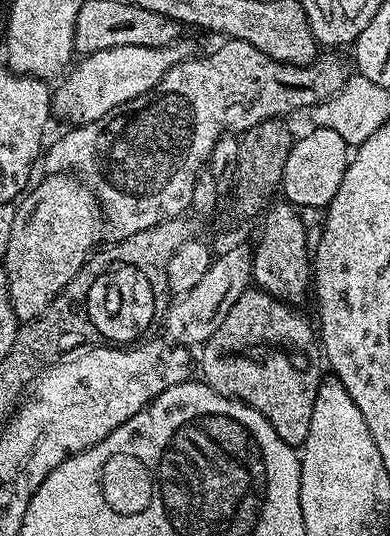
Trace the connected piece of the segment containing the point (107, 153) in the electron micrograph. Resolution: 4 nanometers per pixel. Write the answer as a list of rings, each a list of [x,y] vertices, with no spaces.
[[[226,38],[225,43],[218,51],[213,51],[210,55],[205,55],[202,59],[190,57],[182,63],[177,63],[165,76],[163,81],[159,81],[159,85],[155,85],[153,91],[148,91],[145,95],[135,97],[131,101],[127,101],[123,105],[119,105],[115,109],[111,109],[111,113],[107,113],[103,117],[99,117],[90,123],[73,125],[68,128],[66,135],[61,135],[53,144],[48,144],[47,150],[43,155],[43,163],[45,159],[45,171],[49,173],[72,173],[78,176],[82,183],[88,185],[93,190],[93,196],[97,198],[97,203],[101,207],[104,226],[113,234],[114,240],[126,239],[131,237],[131,233],[143,233],[143,229],[151,229],[155,225],[159,225],[168,219],[175,219],[184,216],[190,210],[189,202],[191,201],[191,189],[195,189],[195,177],[208,164],[211,157],[211,149],[215,149],[215,141],[219,141],[219,137],[226,133],[240,133],[251,129],[255,125],[259,125],[268,119],[280,119],[289,117],[292,111],[301,111],[304,109],[312,109],[321,102],[327,102],[336,96],[343,89],[345,82],[351,76],[351,63],[348,58],[340,59],[337,53],[321,53],[312,63],[296,67],[290,63],[283,61],[275,61],[271,57],[267,57],[267,53],[259,53],[259,49],[255,49],[255,45],[251,45],[247,41],[239,41],[238,39]]]

